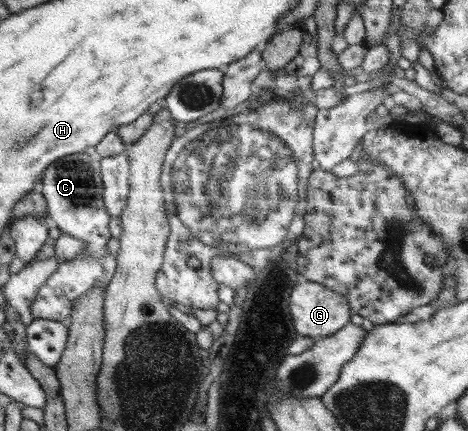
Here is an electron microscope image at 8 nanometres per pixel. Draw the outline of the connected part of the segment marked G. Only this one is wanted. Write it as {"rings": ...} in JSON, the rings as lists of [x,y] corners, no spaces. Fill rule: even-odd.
{"rings":[[[308,281],[293,287],[289,298],[289,307],[298,336],[307,336],[314,339],[340,332],[342,328],[349,324],[349,317],[351,317],[347,298],[341,293],[336,293],[335,290],[315,283],[315,281]]]}

